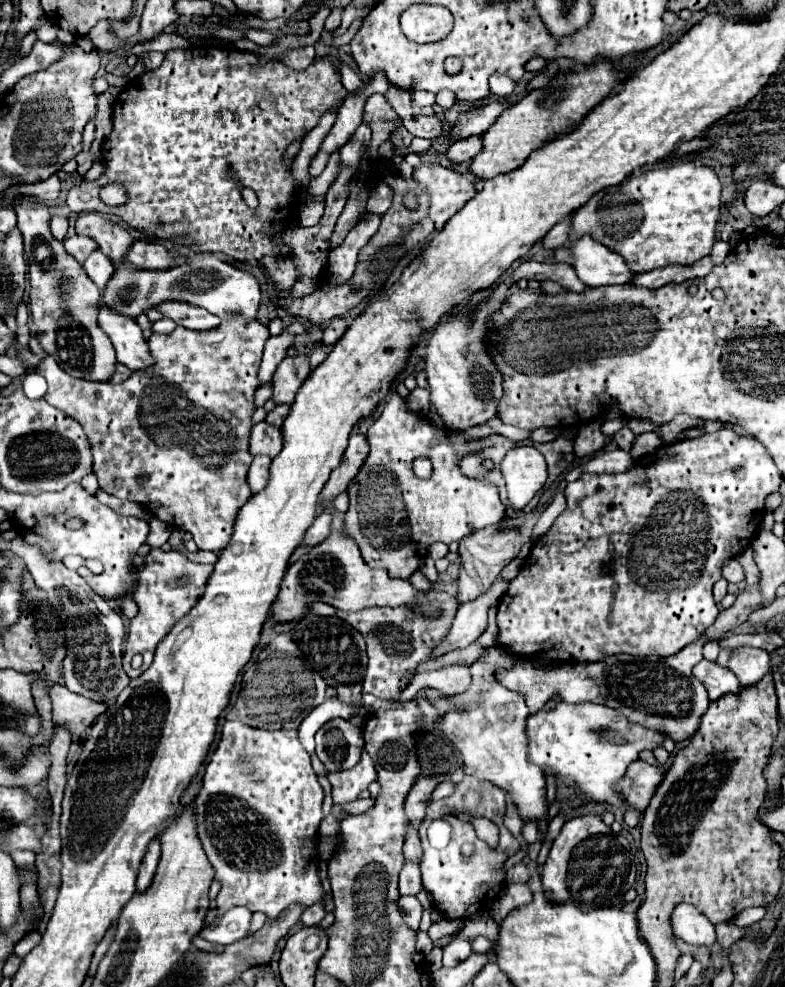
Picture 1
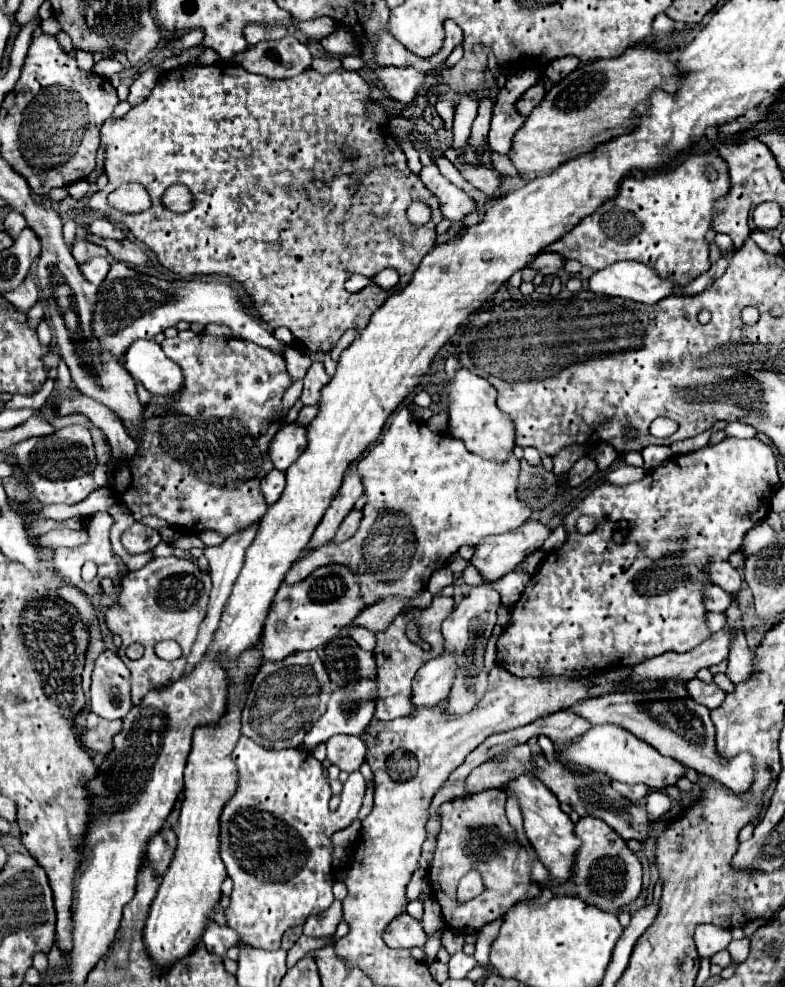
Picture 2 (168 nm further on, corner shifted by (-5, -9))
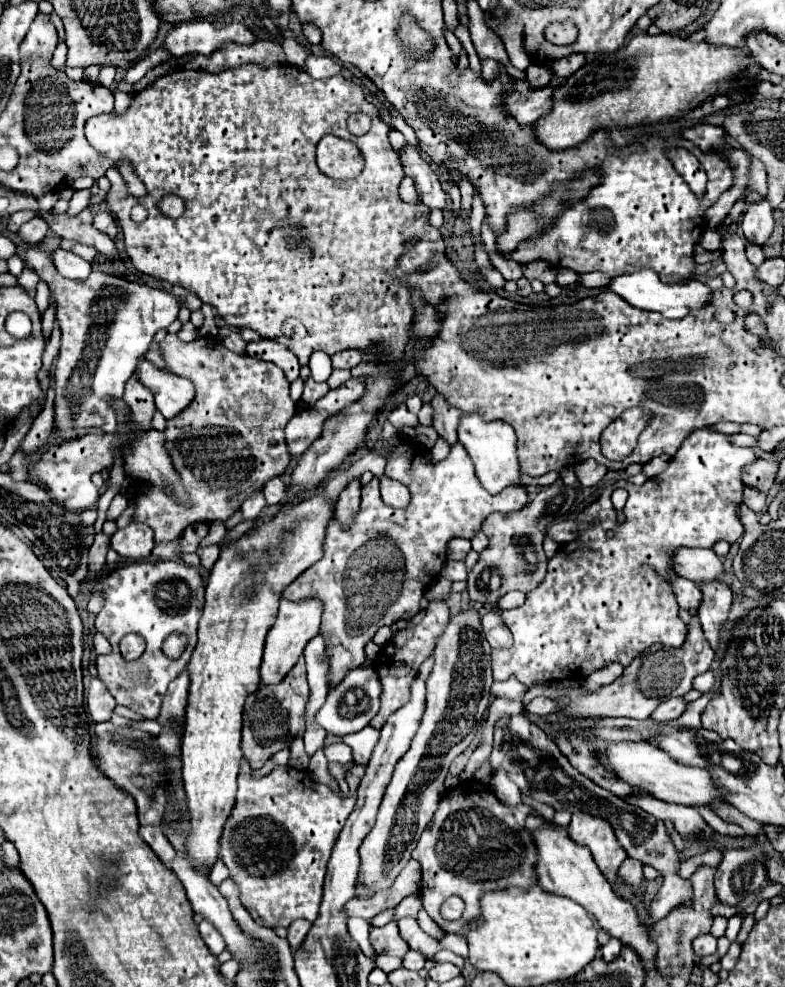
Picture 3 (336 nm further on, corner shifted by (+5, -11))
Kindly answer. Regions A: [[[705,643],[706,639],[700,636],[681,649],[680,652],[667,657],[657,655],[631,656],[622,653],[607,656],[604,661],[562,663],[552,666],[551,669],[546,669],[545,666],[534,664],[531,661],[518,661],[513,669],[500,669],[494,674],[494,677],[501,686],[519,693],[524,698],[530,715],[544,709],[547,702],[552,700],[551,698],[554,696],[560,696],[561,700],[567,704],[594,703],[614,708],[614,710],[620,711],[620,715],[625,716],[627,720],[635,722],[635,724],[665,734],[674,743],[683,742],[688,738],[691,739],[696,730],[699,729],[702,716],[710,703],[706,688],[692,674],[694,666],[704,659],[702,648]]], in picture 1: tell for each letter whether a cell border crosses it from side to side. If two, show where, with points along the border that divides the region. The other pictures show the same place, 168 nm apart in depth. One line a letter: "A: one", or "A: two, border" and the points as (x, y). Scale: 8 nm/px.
A: one

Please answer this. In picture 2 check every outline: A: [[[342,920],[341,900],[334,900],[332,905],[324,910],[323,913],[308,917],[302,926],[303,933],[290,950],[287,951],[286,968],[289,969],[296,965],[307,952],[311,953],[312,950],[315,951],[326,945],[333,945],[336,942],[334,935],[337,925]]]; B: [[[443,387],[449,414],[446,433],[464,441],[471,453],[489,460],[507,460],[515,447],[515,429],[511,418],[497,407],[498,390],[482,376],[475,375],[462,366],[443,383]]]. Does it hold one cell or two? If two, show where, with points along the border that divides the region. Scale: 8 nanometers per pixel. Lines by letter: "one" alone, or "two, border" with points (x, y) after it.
A: two, border (303, 934), (313, 937), (333, 935)
B: one

